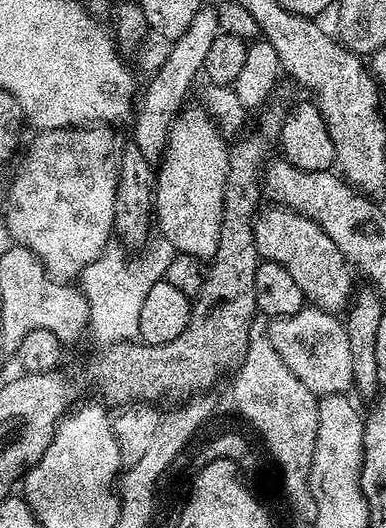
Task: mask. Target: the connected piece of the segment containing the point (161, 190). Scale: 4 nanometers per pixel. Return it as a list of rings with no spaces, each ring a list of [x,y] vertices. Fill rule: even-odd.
[[[184,107],[171,123],[171,133],[163,151],[163,158],[157,165],[154,180],[153,216],[157,228],[163,231],[162,239],[170,244],[175,252],[195,256],[200,262],[210,261],[217,250],[219,231],[223,221],[223,195],[225,178],[229,174],[229,144],[218,124],[207,114],[206,108]]]

